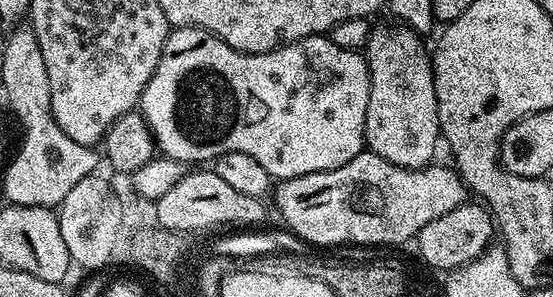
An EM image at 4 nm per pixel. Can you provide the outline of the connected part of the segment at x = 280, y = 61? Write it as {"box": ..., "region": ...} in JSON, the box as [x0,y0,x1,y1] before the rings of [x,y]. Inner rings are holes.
{"box":[138,27,370,181],"region":[[[177,27],[169,30],[166,37],[166,45],[162,49],[162,57],[158,61],[158,69],[154,69],[154,77],[146,85],[142,93],[138,110],[148,123],[148,128],[156,140],[156,145],[161,156],[169,159],[177,159],[179,163],[191,165],[208,165],[220,155],[226,153],[246,153],[249,157],[254,157],[266,169],[266,173],[276,181],[302,177],[306,173],[322,173],[323,171],[333,171],[346,161],[350,161],[359,153],[365,150],[364,126],[366,125],[366,105],[370,101],[370,73],[368,72],[367,58],[360,51],[342,49],[342,45],[334,45],[334,41],[327,34],[311,35],[305,39],[299,39],[293,43],[287,43],[281,47],[276,47],[266,53],[246,53],[226,45],[212,31],[207,31],[201,27]]]}

